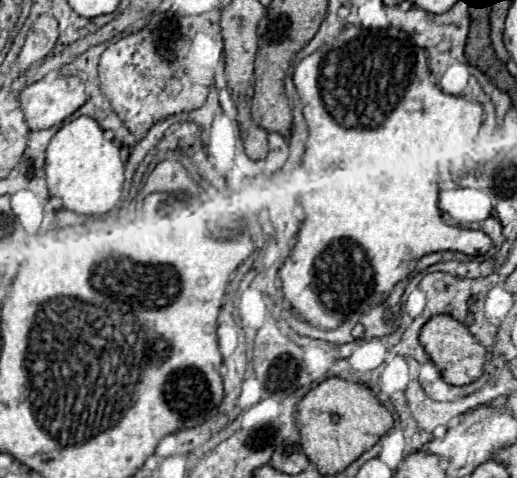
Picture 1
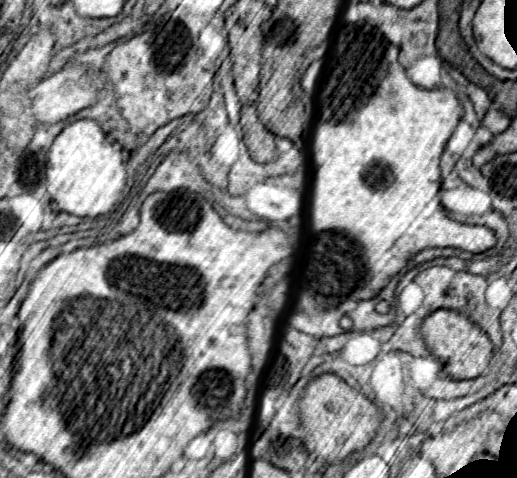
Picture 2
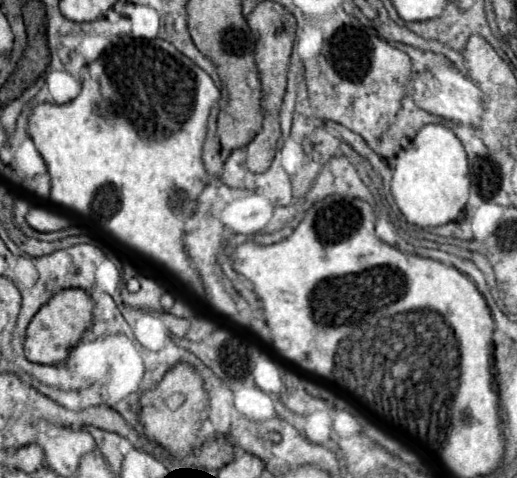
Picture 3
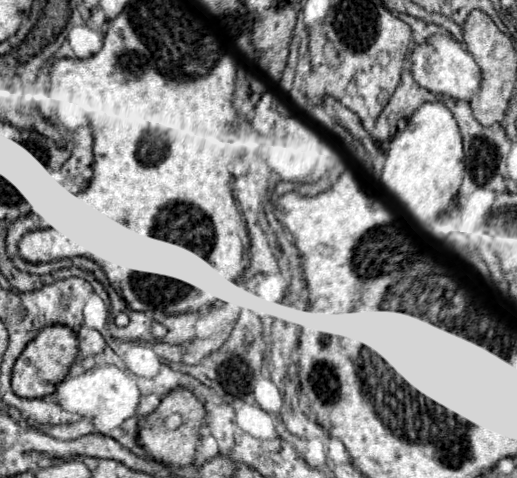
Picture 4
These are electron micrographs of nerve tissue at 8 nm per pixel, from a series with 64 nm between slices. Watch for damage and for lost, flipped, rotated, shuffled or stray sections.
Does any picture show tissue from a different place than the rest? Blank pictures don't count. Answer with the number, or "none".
none

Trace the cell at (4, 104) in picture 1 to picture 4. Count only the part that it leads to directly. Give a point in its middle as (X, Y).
(496, 59)

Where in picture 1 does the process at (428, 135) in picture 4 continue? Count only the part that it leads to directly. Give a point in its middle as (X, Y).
(82, 168)

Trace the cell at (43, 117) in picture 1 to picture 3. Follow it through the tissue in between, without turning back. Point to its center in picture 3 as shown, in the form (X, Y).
(441, 91)

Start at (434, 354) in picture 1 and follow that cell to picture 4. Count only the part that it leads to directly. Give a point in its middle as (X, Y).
(41, 369)

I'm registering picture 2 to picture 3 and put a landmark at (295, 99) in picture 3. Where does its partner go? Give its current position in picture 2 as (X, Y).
(224, 91)

